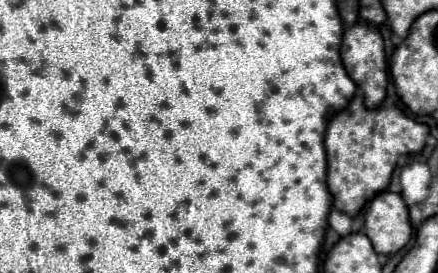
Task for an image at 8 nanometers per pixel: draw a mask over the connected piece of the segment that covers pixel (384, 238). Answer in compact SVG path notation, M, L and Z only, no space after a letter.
M383 191L369 203L369 209L365 215L365 235L371 239L377 255L391 255L407 245L411 237L411 221L409 221L409 209L403 203L401 195Z

